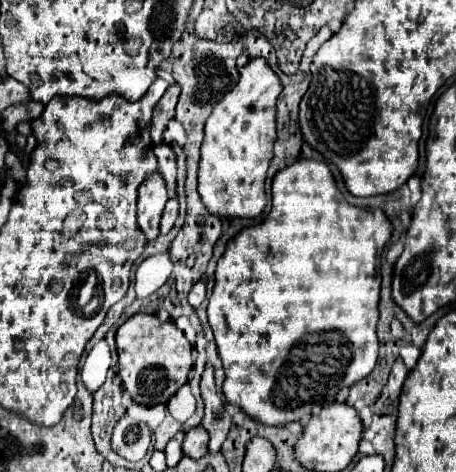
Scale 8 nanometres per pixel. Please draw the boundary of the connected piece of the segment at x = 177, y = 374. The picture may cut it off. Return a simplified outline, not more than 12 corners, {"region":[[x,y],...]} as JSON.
{"region":[[137,313],[117,329],[117,375],[135,403],[187,383],[191,343]]}

